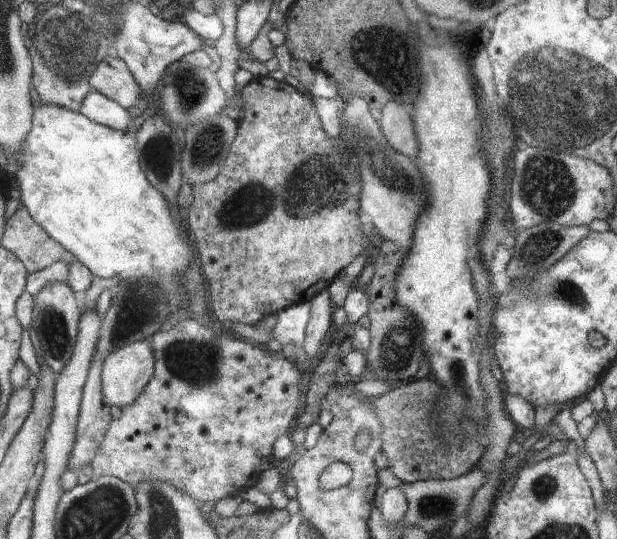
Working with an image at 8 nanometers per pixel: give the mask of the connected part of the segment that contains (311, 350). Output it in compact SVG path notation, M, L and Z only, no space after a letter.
M328 290L315 295L308 303L310 313L305 329L305 340L302 345L307 353L307 359L304 364L300 364L303 369L311 363L315 356L320 356L322 341L326 337L326 332L330 331L333 322L331 313L333 312L334 305L331 302Z

